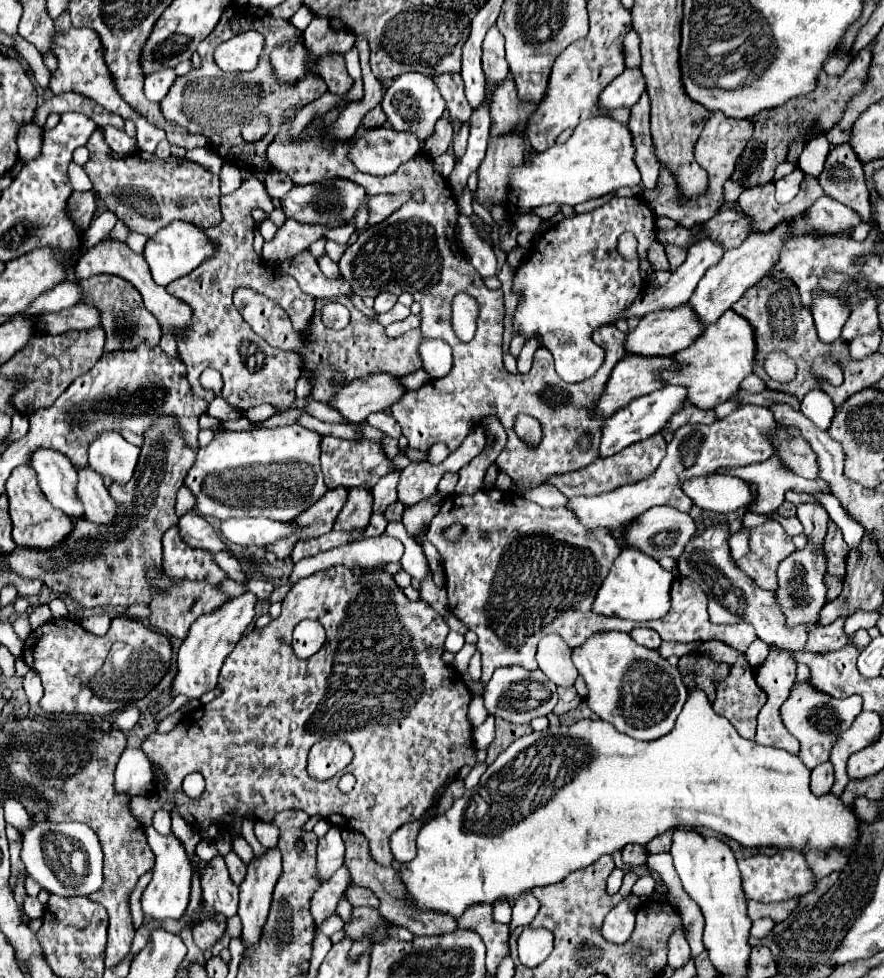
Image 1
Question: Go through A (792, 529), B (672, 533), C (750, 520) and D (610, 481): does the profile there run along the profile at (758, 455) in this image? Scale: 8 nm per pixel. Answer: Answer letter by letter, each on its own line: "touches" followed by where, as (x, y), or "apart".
A: apart
B: touches (649, 509)
C: apart
D: touches (625, 483)

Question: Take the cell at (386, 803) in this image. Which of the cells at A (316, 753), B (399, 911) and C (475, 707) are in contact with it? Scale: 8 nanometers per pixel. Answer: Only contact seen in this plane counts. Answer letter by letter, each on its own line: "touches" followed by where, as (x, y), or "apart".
A: touches (340, 770)
B: touches (367, 846)
C: touches (467, 712)

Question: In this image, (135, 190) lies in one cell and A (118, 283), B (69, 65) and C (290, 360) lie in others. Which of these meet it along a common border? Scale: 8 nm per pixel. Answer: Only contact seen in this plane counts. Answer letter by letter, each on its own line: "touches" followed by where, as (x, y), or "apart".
A: apart
B: touches (146, 151)
C: touches (221, 214)

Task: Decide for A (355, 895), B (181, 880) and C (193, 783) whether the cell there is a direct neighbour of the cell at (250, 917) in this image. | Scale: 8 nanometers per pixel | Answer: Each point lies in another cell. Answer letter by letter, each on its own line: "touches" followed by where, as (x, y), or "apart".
A: apart
B: apart
C: apart

